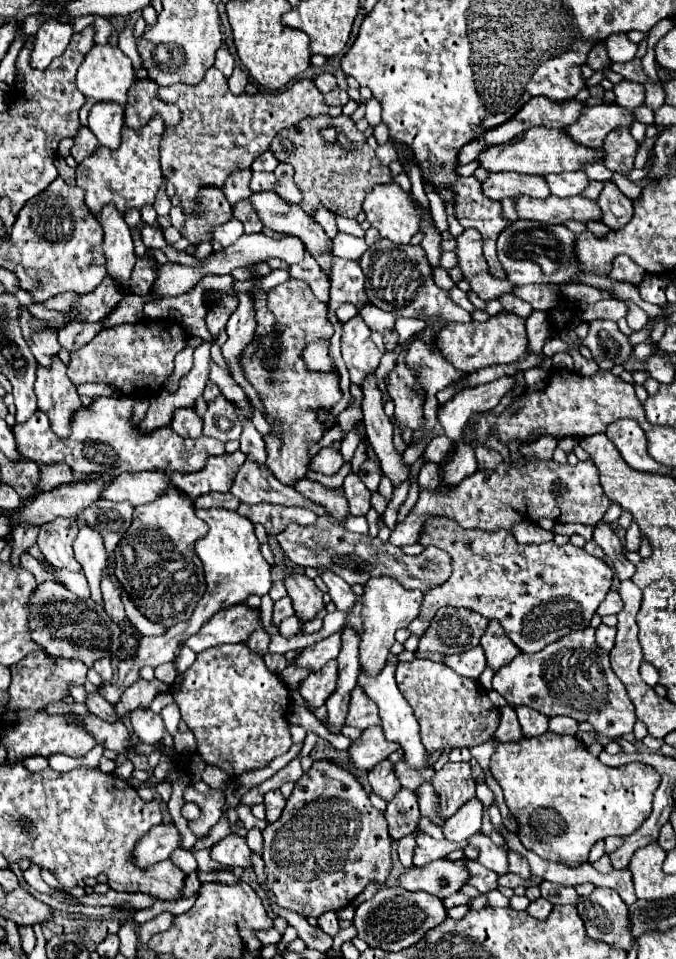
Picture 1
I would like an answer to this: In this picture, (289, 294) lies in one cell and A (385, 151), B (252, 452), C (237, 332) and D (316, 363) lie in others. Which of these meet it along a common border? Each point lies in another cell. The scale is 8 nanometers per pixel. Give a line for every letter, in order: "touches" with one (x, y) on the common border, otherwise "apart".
A: apart
B: touches (266, 453)
C: touches (245, 376)
D: touches (305, 360)

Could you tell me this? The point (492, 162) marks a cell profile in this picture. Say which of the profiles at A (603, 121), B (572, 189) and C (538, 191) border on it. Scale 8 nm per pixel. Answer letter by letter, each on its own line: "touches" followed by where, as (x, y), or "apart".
A: touches (577, 142)
B: touches (561, 172)
C: touches (516, 171)

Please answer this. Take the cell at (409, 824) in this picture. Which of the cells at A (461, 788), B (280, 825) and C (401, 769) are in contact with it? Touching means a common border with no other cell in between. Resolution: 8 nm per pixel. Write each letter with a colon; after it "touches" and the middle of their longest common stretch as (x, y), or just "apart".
A: apart
B: touches (386, 824)
C: touches (408, 788)

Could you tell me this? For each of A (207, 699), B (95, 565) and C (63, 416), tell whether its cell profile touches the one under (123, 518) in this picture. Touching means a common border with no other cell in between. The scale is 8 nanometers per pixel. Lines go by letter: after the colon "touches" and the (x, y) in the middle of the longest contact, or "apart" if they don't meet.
A: apart
B: touches (99, 533)
C: apart

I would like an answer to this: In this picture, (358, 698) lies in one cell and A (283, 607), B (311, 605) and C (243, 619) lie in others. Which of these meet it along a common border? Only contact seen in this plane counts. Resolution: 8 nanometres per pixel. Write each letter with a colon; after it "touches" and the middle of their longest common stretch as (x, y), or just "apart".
A: apart
B: apart
C: apart

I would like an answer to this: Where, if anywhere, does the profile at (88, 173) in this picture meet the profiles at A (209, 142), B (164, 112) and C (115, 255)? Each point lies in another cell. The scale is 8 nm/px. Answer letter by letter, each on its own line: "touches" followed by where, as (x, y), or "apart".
A: touches (159, 150)
B: touches (147, 122)
C: touches (114, 208)

